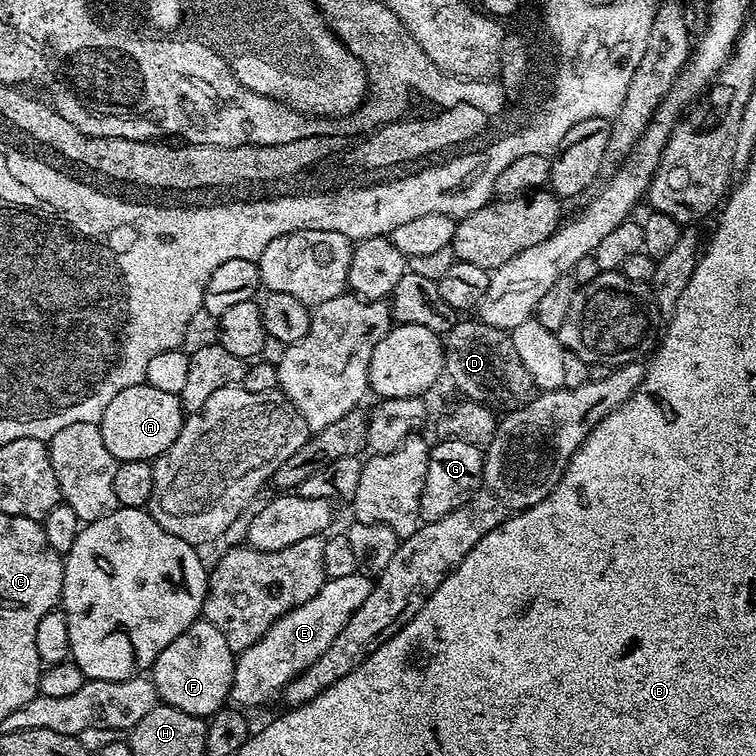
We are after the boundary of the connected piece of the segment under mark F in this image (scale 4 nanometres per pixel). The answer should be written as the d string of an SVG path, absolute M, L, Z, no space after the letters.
M201 618L158 654L150 669L150 679L163 703L186 710L186 714L207 718L229 703L235 669L236 656L222 630Z

